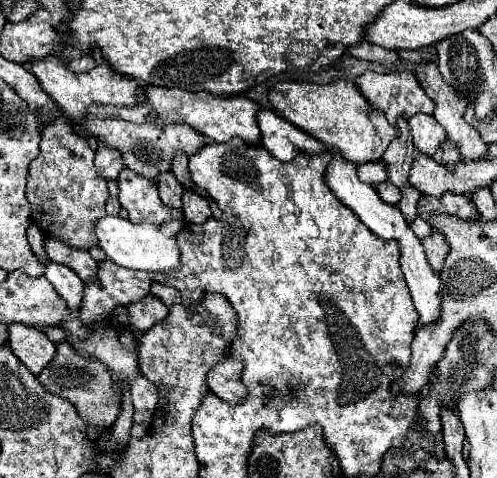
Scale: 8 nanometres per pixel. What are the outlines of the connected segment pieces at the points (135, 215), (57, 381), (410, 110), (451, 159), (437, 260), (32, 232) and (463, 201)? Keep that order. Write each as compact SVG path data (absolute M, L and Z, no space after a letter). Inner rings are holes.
M124 168L118 176L118 200L122 208L128 210L128 218L132 222L150 222L150 224L162 224L170 218L178 218L180 210L172 210L166 204L162 204L156 186L134 174L132 170Z
M60 342L56 356L52 362L38 374L38 382L52 394L58 394L60 398L72 402L76 406L76 412L88 426L100 426L110 428L118 418L118 396L112 392L112 378L104 364L88 360L84 356L78 356L74 348L68 342ZM88 410L88 414L86 414Z
M364 72L358 78L360 92L380 110L388 122L396 126L400 116L414 116L418 112L432 114L434 102L424 94L420 82L412 72Z
M446 140L446 142L442 144L442 148L436 152L434 160L436 160L438 164L444 164L448 170L456 168L456 162L460 162L458 152L456 152L456 148L454 148L454 144L452 144L450 140Z
M432 232L430 236L422 238L422 246L426 250L426 258L428 258L432 270L438 272L442 268L442 262L446 258L446 254L448 254L448 244L446 244L444 236L438 234L438 232Z
M36 224L28 226L28 244L30 244L32 252L40 258L40 262L44 262L44 264L50 262L46 250L44 250L44 234L40 232L40 228L36 228Z
M448 192L440 198L440 202L446 208L446 214L450 214L450 216L456 216L460 220L472 220L472 222L478 220L478 212L476 212L474 204L464 194Z

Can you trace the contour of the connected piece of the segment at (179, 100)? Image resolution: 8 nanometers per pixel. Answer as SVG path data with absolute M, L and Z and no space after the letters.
M148 86L144 88L146 94L146 104L138 106L138 108L116 108L116 106L90 106L86 118L122 118L122 120L130 120L130 122L144 122L148 112L156 112L164 122L170 124L190 124L192 128L196 128L200 134L208 136L214 142L228 142L230 138L238 136L244 142L248 142L250 146L260 144L260 126L256 122L256 114L260 112L260 104L246 98L246 96L230 96L230 98L222 98L222 96L214 96L208 92L184 92L180 88L156 88L156 86Z

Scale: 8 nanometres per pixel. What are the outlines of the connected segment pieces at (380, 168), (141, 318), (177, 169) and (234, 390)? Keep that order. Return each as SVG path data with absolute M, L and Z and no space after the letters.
M368 162L368 164L362 164L358 166L358 178L366 184L372 184L372 182L384 182L386 180L386 166L384 162Z
M152 294L144 296L140 302L134 302L132 306L126 306L126 310L128 310L130 324L140 332L150 330L156 322L162 322L168 316L166 304Z
M178 152L176 158L174 158L174 162L172 162L172 168L174 168L174 176L176 176L178 182L182 184L182 188L188 190L188 192L192 192L192 190L194 190L194 182L192 182L192 178L190 178L190 170L188 170L188 158L186 158L186 154Z
M230 354L224 356L222 362L218 362L210 372L208 372L208 386L210 390L222 398L224 402L236 404L246 396L246 388L240 382L240 372L242 372L242 364L232 360Z

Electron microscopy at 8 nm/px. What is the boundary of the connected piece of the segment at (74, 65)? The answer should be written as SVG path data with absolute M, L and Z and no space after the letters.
M82 56L82 58L78 58L78 60L72 60L72 62L68 64L68 70L72 70L72 72L88 72L88 70L92 70L94 66L96 66L96 62L94 62L92 56Z

